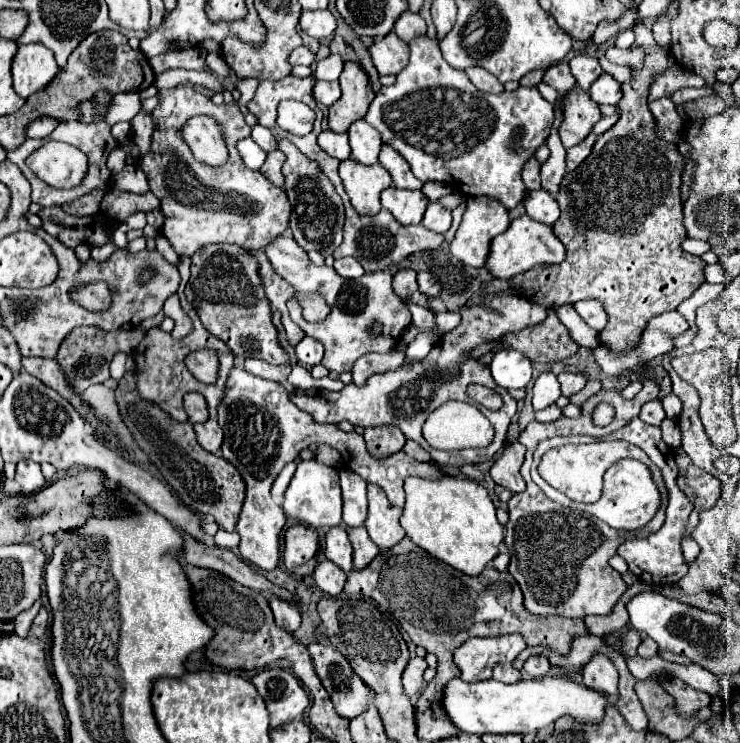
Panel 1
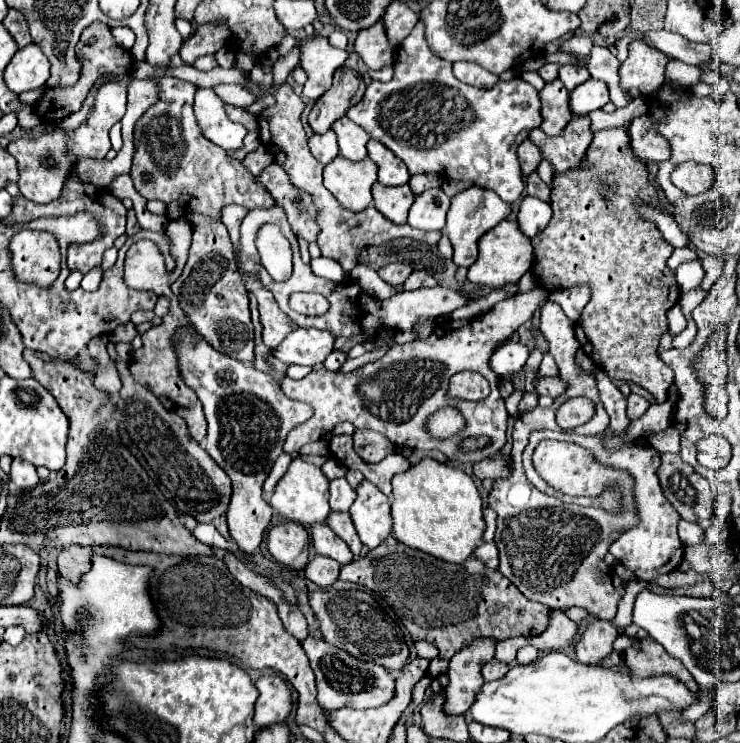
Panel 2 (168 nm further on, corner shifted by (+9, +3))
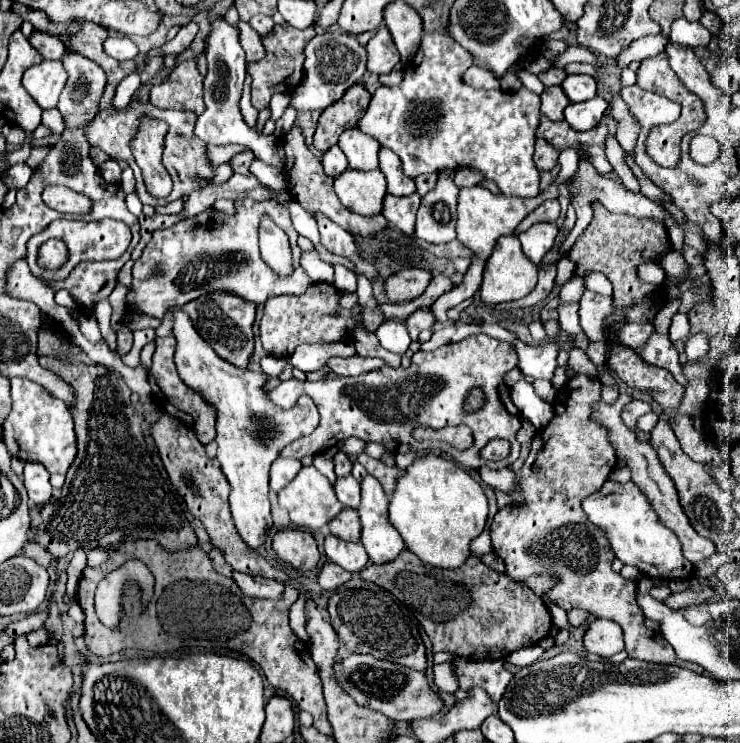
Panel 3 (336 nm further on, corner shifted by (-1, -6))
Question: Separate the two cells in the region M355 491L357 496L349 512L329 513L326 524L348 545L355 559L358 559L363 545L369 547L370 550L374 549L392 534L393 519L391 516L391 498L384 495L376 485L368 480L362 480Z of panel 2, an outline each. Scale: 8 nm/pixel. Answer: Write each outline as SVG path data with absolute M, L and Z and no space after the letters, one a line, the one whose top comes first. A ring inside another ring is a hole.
M362 480L355 491L357 496L349 513L360 542L371 550L392 534L391 498L368 480Z
M331 512L326 518L326 524L348 545L355 559L360 557L363 543L360 542L358 534L349 512Z

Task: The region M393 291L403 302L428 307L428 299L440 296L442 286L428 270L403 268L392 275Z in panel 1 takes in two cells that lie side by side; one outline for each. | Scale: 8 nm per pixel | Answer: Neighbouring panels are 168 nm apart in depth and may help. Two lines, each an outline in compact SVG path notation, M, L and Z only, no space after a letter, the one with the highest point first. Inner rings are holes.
M403 268L392 275L393 291L403 302L428 307L428 296L422 294L417 282L416 269Z
M420 270L417 272L417 282L419 290L422 294L428 296L428 299L440 296L442 286L436 282L435 277L428 270Z

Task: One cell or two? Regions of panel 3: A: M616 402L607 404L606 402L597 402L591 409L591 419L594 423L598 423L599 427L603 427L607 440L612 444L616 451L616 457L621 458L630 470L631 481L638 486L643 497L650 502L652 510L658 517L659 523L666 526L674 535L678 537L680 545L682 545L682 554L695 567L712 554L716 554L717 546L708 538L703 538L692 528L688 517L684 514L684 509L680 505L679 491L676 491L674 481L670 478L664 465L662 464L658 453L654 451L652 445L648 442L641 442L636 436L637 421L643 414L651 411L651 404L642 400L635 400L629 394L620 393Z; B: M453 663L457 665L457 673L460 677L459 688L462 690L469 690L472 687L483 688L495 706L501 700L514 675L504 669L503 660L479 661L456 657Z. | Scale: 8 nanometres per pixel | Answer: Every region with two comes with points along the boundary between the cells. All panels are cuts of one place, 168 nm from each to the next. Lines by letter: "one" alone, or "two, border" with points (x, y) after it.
A: two, border (634, 399), (621, 410), (620, 418), (629, 428), (635, 429)
B: one

